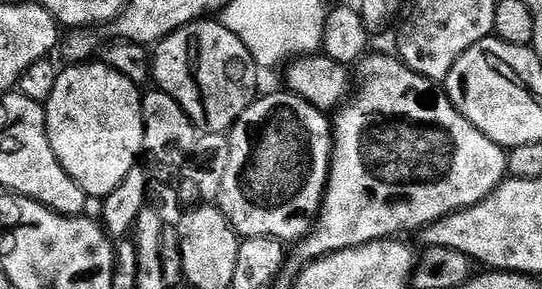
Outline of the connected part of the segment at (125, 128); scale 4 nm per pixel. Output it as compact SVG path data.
M100 61L69 65L69 68L53 83L49 103L44 104L47 137L51 141L51 149L59 165L67 169L71 181L75 181L75 185L79 185L79 189L83 189L90 200L104 201L111 193L115 193L123 177L127 177L127 173L138 166L143 145L141 96L138 84L123 77L123 73L106 67Z

